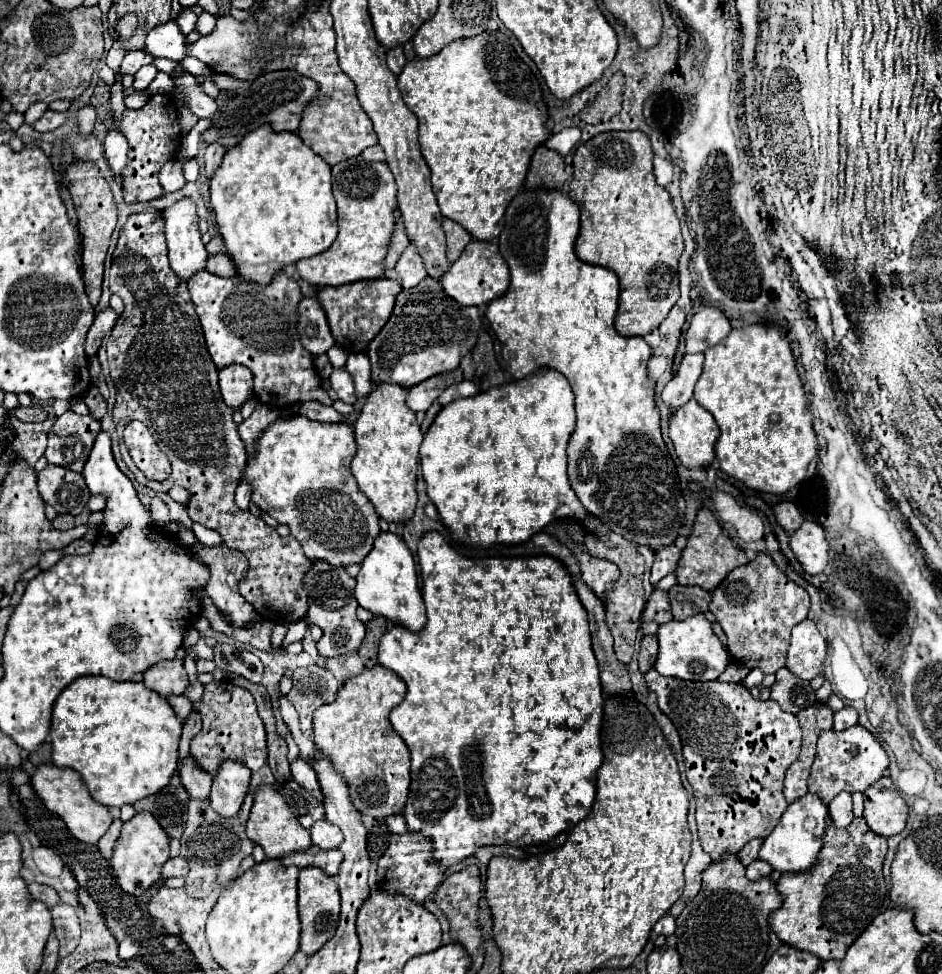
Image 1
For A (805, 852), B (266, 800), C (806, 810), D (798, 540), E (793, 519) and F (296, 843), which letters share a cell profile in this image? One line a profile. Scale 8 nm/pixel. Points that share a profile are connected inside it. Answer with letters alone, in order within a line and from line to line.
A C
B F
D
E

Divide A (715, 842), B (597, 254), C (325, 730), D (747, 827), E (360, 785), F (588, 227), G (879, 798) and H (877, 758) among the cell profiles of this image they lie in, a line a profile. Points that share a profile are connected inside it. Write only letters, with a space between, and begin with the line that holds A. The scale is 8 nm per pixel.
A D
B F
C E
G
H

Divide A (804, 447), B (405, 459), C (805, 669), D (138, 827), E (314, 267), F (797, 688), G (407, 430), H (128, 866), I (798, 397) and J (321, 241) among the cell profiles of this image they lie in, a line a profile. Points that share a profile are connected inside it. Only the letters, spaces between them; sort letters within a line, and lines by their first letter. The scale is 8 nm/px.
A I
B G
C
D H
E
F
J

